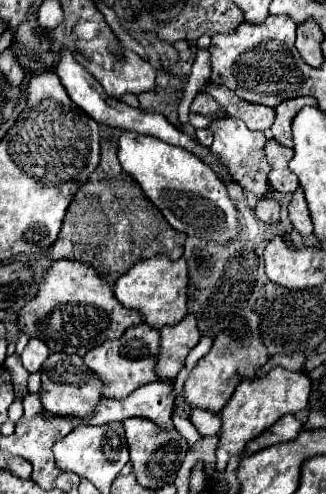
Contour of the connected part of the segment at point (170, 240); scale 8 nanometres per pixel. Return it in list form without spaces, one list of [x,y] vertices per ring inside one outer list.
[[[115,137],[101,143],[101,161],[93,177],[77,191],[67,209],[61,233],[51,247],[51,259],[77,259],[99,269],[109,283],[115,283],[135,263],[153,255],[167,255],[179,259],[187,235],[173,229],[161,211],[141,193],[141,187],[125,177],[117,159]]]

